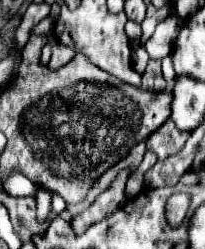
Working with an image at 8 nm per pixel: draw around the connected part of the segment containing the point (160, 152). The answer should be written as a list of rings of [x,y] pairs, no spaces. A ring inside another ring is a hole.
[[[169,119],[163,127],[159,127],[159,131],[155,131],[155,135],[151,135],[151,139],[147,139],[147,147],[151,147],[157,153],[159,161],[163,161],[163,159],[179,153],[185,145],[187,137],[189,135],[183,135],[181,131],[175,131],[175,127]]]

